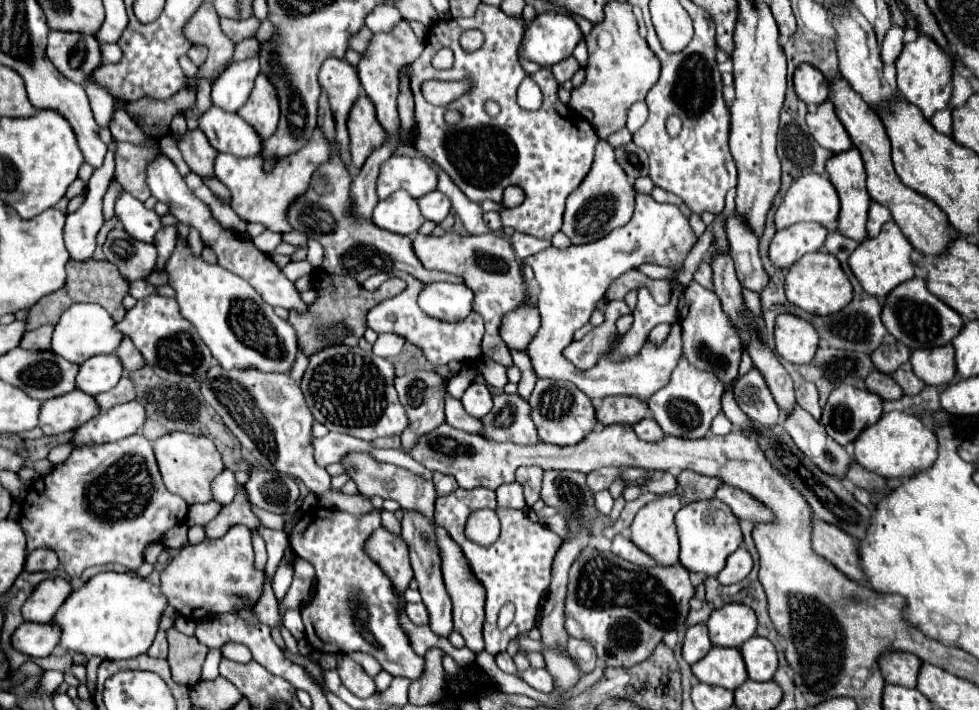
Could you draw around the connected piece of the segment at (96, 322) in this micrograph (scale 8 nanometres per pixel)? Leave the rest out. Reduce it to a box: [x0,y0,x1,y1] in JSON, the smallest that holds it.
[52,302,124,364]

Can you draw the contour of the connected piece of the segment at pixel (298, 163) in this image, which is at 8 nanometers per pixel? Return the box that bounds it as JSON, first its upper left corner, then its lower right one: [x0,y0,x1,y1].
[214,128,330,232]

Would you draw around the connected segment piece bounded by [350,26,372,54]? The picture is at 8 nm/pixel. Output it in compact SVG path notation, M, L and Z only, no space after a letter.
M364 26L364 28L360 28L360 34L356 34L356 38L352 38L350 48L352 48L352 50L356 50L356 52L360 54L360 50L366 50L366 46L368 46L370 38L372 38L372 32Z

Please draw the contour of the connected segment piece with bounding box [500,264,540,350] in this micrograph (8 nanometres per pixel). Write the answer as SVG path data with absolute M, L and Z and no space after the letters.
M526 264L522 266L522 272L524 272L524 282L526 282L528 302L524 302L524 306L520 306L520 310L512 310L512 314L506 314L502 318L502 324L500 324L502 340L510 348L518 348L518 350L526 350L524 346L528 346L528 342L534 338L536 330L540 328L540 314L538 314L536 294L530 288L530 282L534 280L534 274L532 274L532 268L526 266Z

